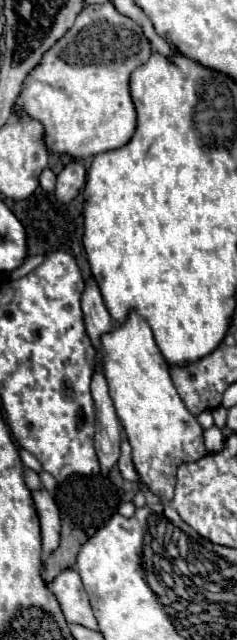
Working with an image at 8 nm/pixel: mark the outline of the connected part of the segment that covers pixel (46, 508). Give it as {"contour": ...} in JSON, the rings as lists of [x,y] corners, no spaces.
{"contour":[[[33,490],[31,498],[33,498],[33,506],[37,510],[39,524],[41,524],[43,554],[47,556],[59,546],[59,528],[61,528],[59,510],[55,506],[53,496],[47,490]]]}

